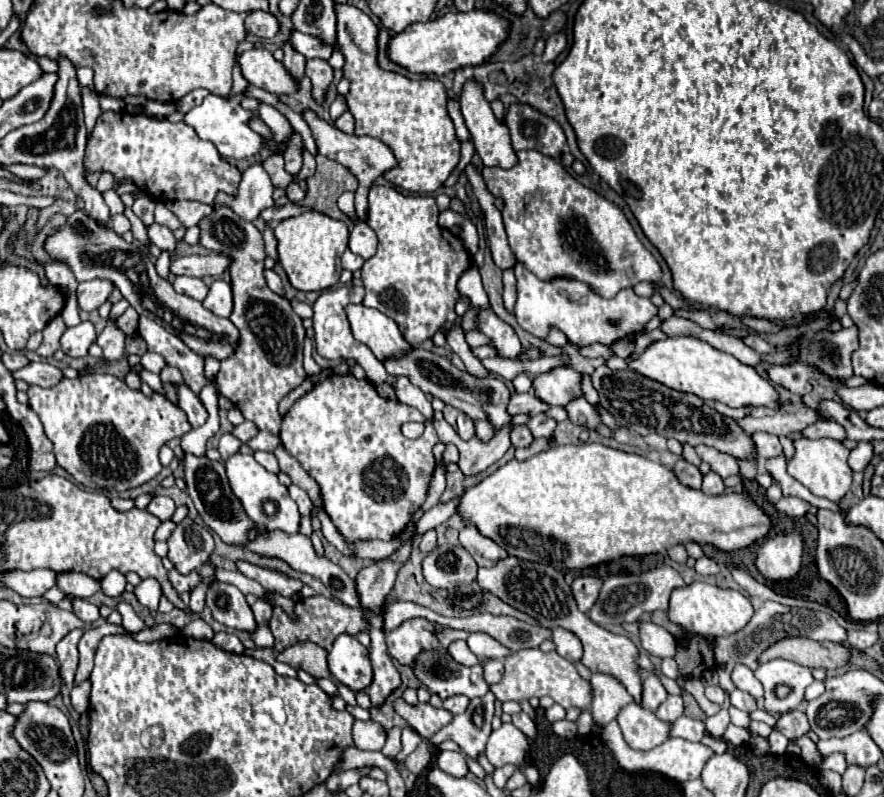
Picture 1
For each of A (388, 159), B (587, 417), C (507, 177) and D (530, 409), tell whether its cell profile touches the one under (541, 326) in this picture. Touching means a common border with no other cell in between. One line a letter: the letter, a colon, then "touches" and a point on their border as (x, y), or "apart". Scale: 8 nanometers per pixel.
A: apart
B: apart
C: touches (571, 278)
D: apart

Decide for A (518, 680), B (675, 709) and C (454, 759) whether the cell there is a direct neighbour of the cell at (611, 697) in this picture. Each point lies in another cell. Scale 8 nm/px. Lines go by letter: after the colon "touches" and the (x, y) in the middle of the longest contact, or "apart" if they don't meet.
A: touches (591, 693)
B: apart
C: apart

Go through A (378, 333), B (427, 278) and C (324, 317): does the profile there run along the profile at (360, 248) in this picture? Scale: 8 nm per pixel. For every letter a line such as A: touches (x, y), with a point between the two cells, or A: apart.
A: apart
B: touches (376, 237)
C: apart

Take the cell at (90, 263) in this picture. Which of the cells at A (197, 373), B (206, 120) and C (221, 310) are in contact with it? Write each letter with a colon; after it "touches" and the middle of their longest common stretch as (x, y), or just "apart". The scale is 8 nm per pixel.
A: touches (173, 334)
B: apart
C: touches (213, 312)

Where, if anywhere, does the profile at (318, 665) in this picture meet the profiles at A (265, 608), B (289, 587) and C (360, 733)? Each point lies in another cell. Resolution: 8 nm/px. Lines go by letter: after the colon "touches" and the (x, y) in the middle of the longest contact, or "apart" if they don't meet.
A: apart
B: apart
C: apart

